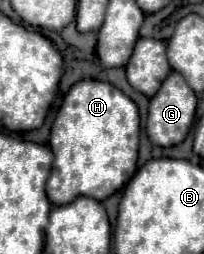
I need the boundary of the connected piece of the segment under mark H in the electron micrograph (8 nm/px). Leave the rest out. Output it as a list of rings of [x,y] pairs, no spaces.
[[[85,79],[71,87],[61,109],[57,111],[55,123],[51,127],[49,147],[55,155],[51,177],[47,181],[47,195],[53,205],[71,203],[77,195],[89,195],[97,201],[111,197],[119,191],[137,171],[137,149],[139,149],[139,113],[137,105],[115,85]]]

